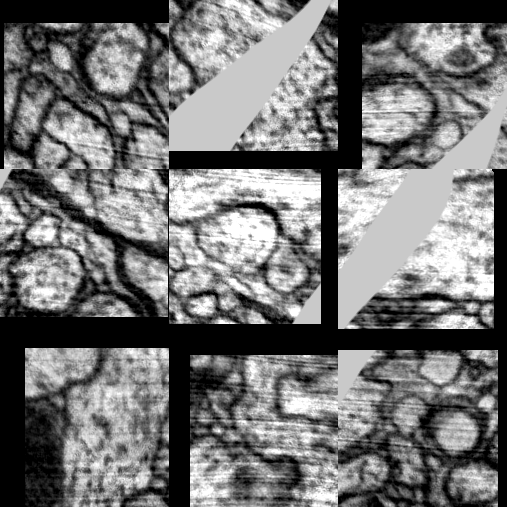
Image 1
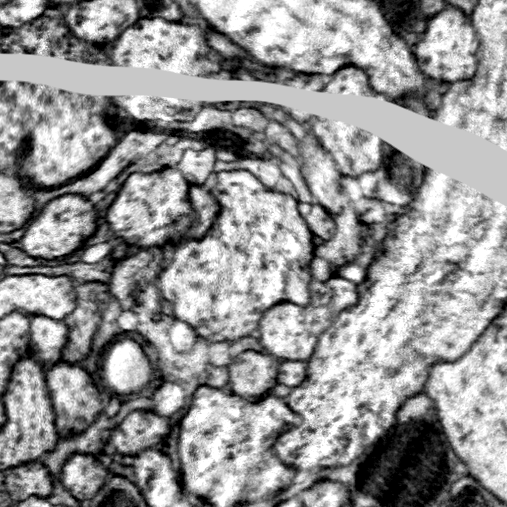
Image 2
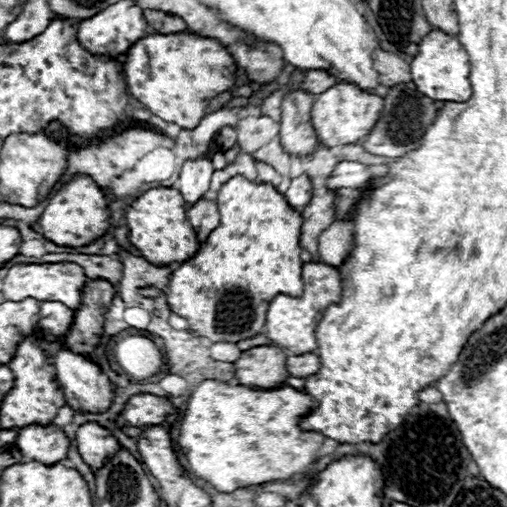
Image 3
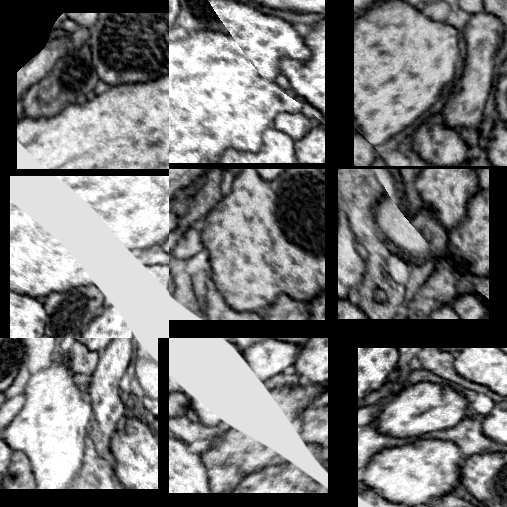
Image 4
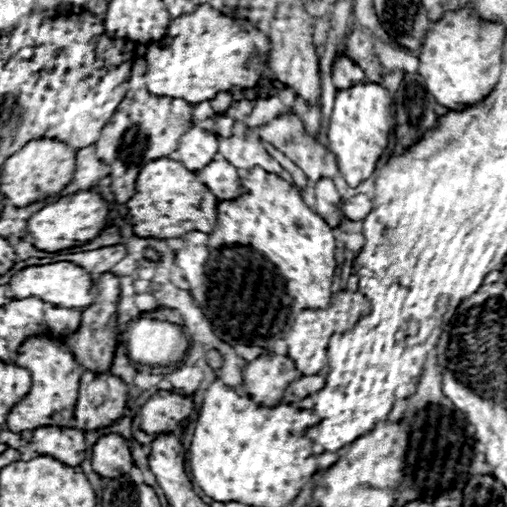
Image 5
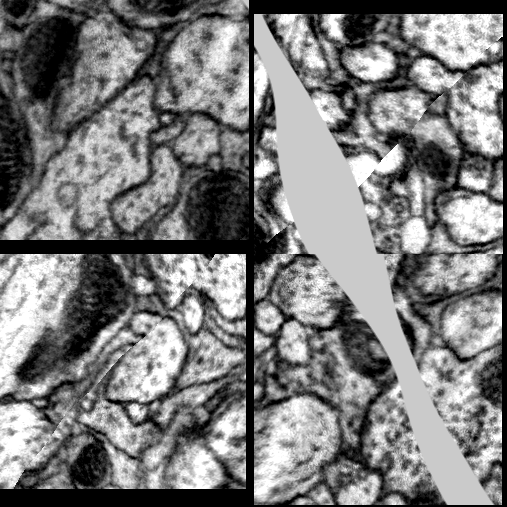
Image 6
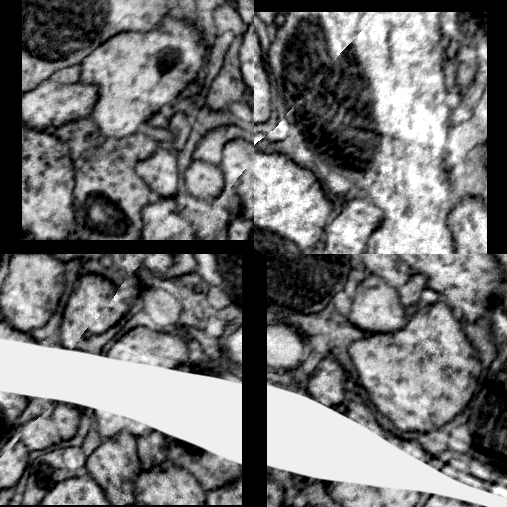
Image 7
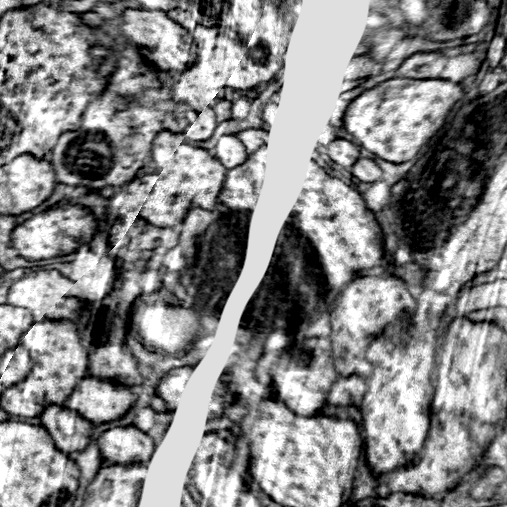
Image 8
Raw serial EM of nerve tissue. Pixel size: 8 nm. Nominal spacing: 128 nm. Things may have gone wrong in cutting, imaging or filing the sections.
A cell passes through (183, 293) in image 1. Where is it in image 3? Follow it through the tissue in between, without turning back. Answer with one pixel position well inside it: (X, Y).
(295, 130)

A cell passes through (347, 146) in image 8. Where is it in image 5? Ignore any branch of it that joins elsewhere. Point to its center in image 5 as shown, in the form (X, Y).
(326, 194)

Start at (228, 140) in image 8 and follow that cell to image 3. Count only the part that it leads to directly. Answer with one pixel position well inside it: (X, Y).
(204, 217)

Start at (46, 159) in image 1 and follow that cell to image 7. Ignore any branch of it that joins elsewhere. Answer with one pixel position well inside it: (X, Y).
(152, 451)

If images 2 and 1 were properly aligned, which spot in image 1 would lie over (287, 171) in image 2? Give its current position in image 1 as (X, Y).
(252, 305)

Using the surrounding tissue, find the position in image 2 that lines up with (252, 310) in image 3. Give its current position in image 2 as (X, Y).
(255, 317)

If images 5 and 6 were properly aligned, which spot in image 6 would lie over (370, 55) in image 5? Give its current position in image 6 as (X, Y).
(121, 427)

